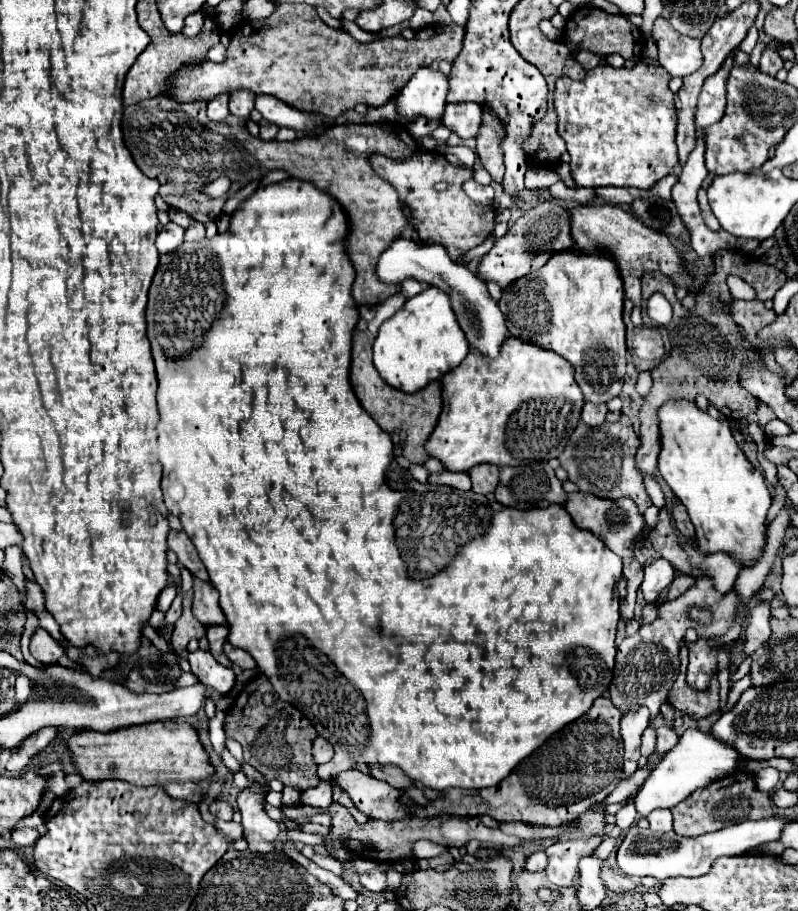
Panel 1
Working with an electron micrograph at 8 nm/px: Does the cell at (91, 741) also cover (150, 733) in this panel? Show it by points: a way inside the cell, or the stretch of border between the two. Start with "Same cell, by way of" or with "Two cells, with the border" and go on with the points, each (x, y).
Same cell, by way of (121, 740)

